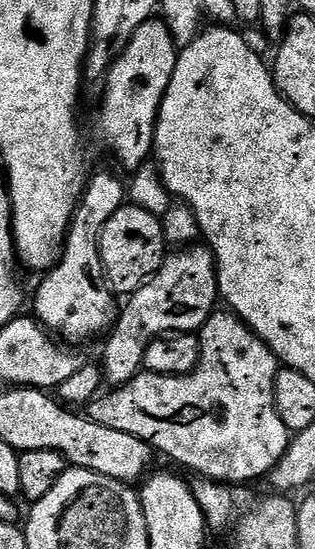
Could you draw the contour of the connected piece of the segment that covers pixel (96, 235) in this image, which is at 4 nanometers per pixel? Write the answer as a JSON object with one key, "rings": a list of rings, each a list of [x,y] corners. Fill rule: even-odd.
{"rings":[[[102,170],[99,174],[91,173],[86,183],[86,189],[82,200],[74,211],[74,221],[70,223],[70,233],[66,236],[66,252],[62,255],[57,266],[45,271],[42,287],[34,294],[34,310],[37,321],[46,327],[47,331],[53,332],[63,343],[75,344],[85,338],[94,338],[97,334],[105,335],[113,330],[120,313],[120,302],[113,290],[110,289],[110,281],[106,278],[102,253],[100,252],[100,236],[104,224],[116,216],[116,212],[127,205],[128,186],[125,181],[121,182],[110,170]]]}

